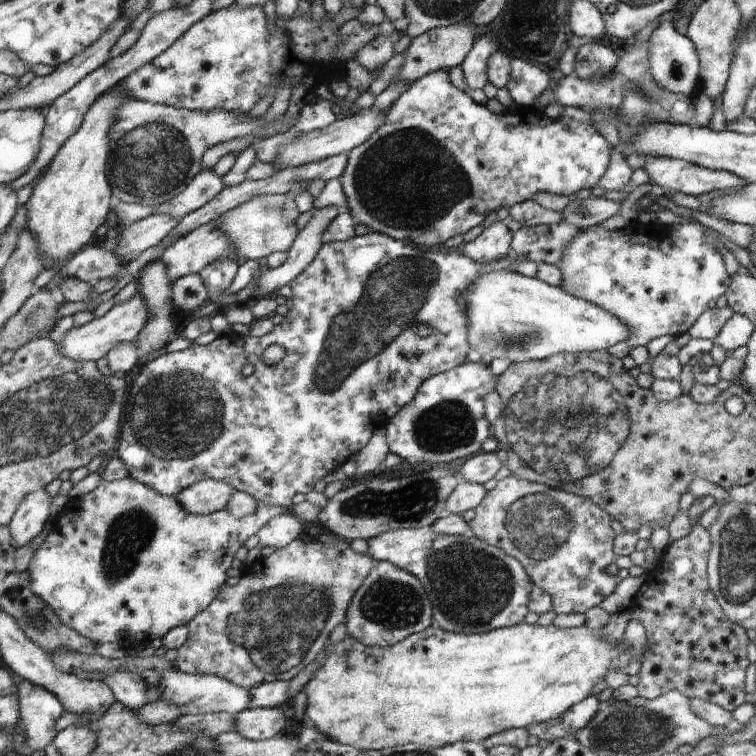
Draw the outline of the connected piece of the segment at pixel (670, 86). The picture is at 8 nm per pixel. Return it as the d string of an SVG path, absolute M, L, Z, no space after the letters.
M669 21L658 24L652 31L648 42L650 42L650 58L648 58L650 74L656 80L656 84L668 92L692 97L700 68L699 56L694 43L687 35L679 34Z

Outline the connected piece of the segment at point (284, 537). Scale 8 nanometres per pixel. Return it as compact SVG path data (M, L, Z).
M288 510L274 516L257 532L258 546L281 549L304 533L305 524Z

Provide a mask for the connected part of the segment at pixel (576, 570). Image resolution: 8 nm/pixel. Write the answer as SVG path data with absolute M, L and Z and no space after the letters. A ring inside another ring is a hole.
M510 475L499 480L487 492L484 500L475 508L469 526L472 536L500 547L500 550L523 563L535 586L550 596L556 614L584 614L616 590L618 576L610 576L606 572L614 558L618 558L612 550L614 532L610 528L610 514L592 499L560 490L557 484L543 485Z

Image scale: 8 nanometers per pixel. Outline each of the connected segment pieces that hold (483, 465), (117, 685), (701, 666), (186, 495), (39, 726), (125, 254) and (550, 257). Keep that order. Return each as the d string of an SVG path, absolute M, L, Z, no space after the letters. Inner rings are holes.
M481 452L468 458L460 470L455 472L455 476L459 480L483 485L491 478L494 478L500 467L500 458L498 458L496 452Z
M116 671L108 674L104 684L110 688L116 701L123 703L130 710L140 710L147 704L149 686L141 673Z
M692 515L692 530L688 535L668 544L656 566L645 574L647 586L639 605L627 608L631 620L642 624L647 638L636 688L643 699L654 700L678 690L686 698L698 698L732 712L746 703L744 678L750 664L746 658L750 640L744 627L724 614L708 588L710 540L708 526L701 526L699 517Z
M204 479L195 482L175 497L182 503L188 514L204 516L226 509L235 490L227 482L216 479Z
M25 679L18 688L27 735L25 752L30 755L36 750L46 750L54 743L60 732L58 722L65 714L64 704L54 692L31 680Z
M152 214L142 220L126 224L126 228L120 233L114 254L119 255L125 265L136 260L144 250L163 242L167 234L179 225L178 220L180 219L172 218L168 214Z
M568 222L550 225L522 225L513 232L510 248L516 256L532 260L536 263L551 265L560 264L566 246L574 236L580 234L581 228L576 228Z

